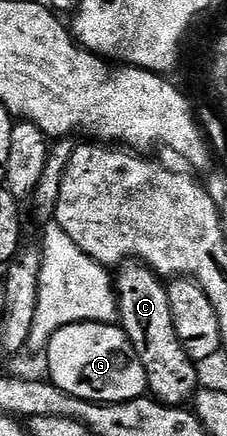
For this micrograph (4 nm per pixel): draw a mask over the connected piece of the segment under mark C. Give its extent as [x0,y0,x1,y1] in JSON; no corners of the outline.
[114,261,201,407]

